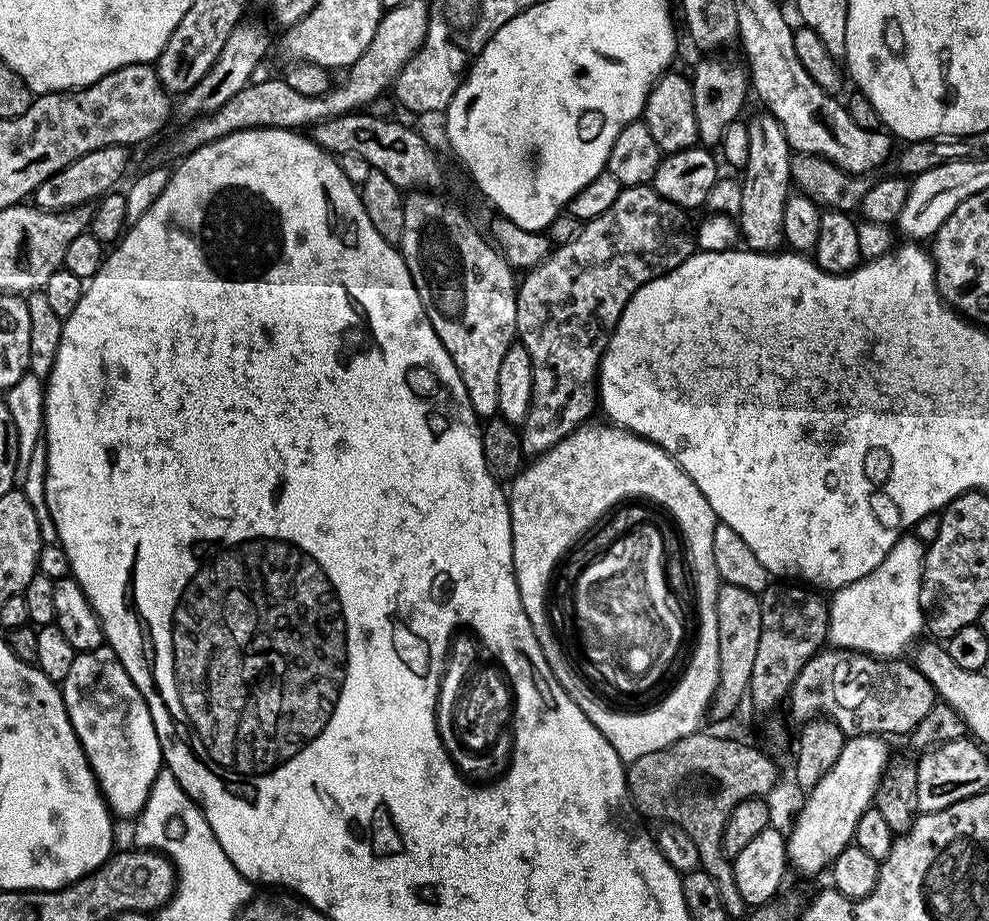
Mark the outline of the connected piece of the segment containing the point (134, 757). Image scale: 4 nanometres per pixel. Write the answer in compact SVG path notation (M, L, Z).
M105 646L89 652L77 652L74 666L70 666L70 674L66 674L62 682L62 691L68 717L74 726L74 734L96 776L96 784L104 796L104 803L108 805L113 817L139 816L146 806L150 786L154 786L154 778L164 764L164 755L158 742L158 730L154 730L154 718L150 718L150 710L138 686L134 686L130 674L126 674L114 650Z

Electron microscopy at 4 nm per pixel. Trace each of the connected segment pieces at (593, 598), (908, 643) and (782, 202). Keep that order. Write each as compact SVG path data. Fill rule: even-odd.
M640 524L608 548L605 556L597 558L580 572L576 580L576 616L584 631L588 656L604 667L608 680L620 692L644 692L660 680L668 663L680 648L684 632L680 620L668 601L668 580L664 577L664 536L652 524Z
M901 535L890 554L886 554L870 574L858 578L858 582L850 582L845 588L835 589L828 604L827 639L837 649L849 648L852 652L863 652L865 656L903 657L904 651L913 647L912 639L925 631L920 609L925 551L925 545L914 535Z
M761 111L760 116L747 121L750 134L750 155L746 158L746 166L742 170L742 179L739 181L742 190L742 204L738 215L738 227L745 244L753 252L776 252L784 244L784 231L782 230L782 213L786 211L786 202L790 195L792 183L793 151L788 147L788 139L782 126L770 115Z

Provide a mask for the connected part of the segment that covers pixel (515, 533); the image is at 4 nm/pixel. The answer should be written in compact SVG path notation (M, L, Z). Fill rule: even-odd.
M585 423L579 428L575 428L558 446L554 446L549 452L535 457L527 466L521 468L516 479L510 484L510 518L512 519L512 570L516 574L518 582L518 594L522 598L522 606L526 610L526 618L530 618L530 626L534 626L534 634L538 638L538 646L542 646L542 654L562 690L578 702L578 710L586 714L594 726L614 746L618 758L625 762L631 762L642 758L642 754L654 754L654 750L662 750L682 738L686 738L692 732L701 727L700 724L710 712L712 696L716 692L718 682L718 626L716 625L716 594L715 589L718 584L717 577L714 575L714 530L718 523L714 510L710 502L694 486L691 478L681 470L679 463L664 449L657 444L651 444L649 440L644 440L634 433L628 432L625 428L617 428L611 423L604 424ZM641 496L644 500L653 500L656 504L661 504L670 515L676 519L676 524L680 527L680 532L684 535L684 544L688 547L688 564L696 571L696 584L700 588L709 588L709 592L704 592L700 596L700 633L696 636L696 653L692 656L692 661L688 664L688 669L684 672L684 677L676 684L676 689L665 698L661 704L656 704L653 708L648 708L645 712L615 712L612 708L607 708L598 697L592 693L592 688L572 669L572 664L568 661L568 656L564 653L564 648L560 645L560 640L556 637L556 632L552 629L552 624L548 621L548 583L552 580L552 571L556 568L556 563L568 552L568 547L579 538L583 532L588 532L615 504L620 504L623 500L636 500Z

